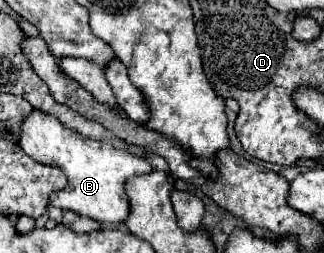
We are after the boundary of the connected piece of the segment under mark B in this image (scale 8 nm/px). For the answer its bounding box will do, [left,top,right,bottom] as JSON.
[18,111,152,225]

